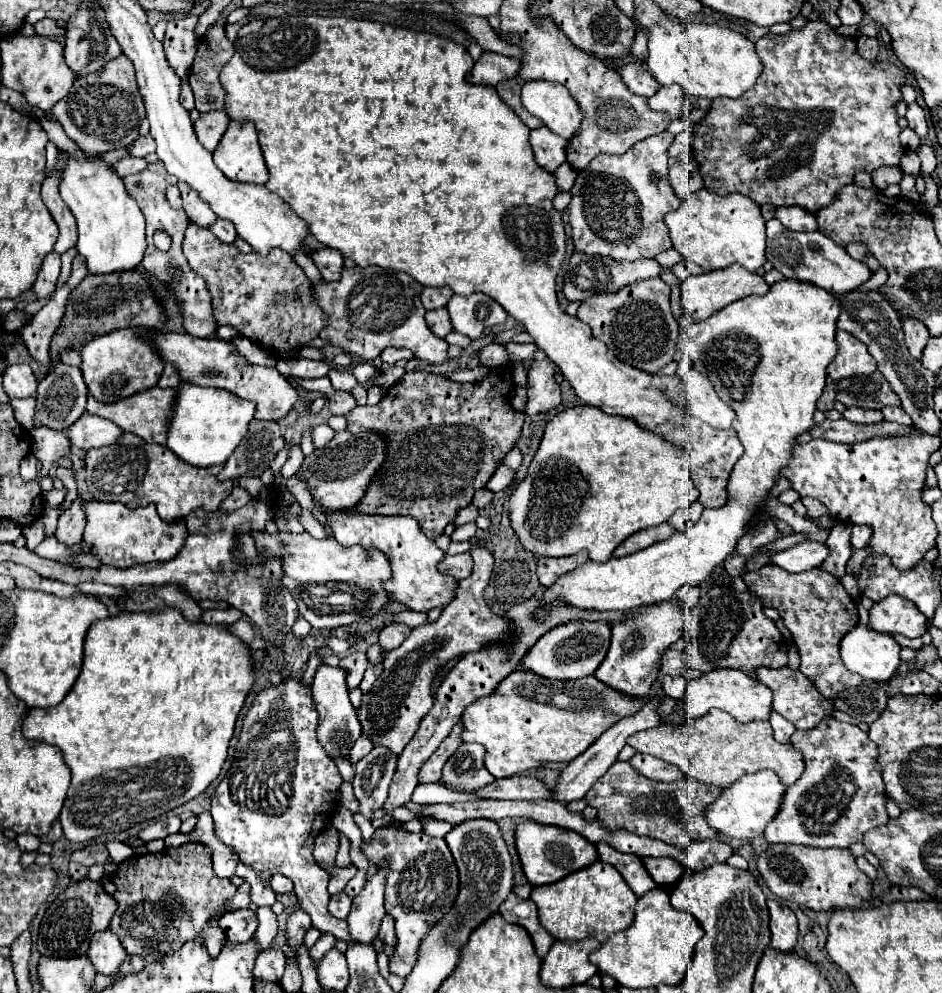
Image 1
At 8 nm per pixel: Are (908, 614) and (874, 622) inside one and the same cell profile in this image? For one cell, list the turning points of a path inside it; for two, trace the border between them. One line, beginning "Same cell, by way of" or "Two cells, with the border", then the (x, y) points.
Same cell, by way of (894, 617)

